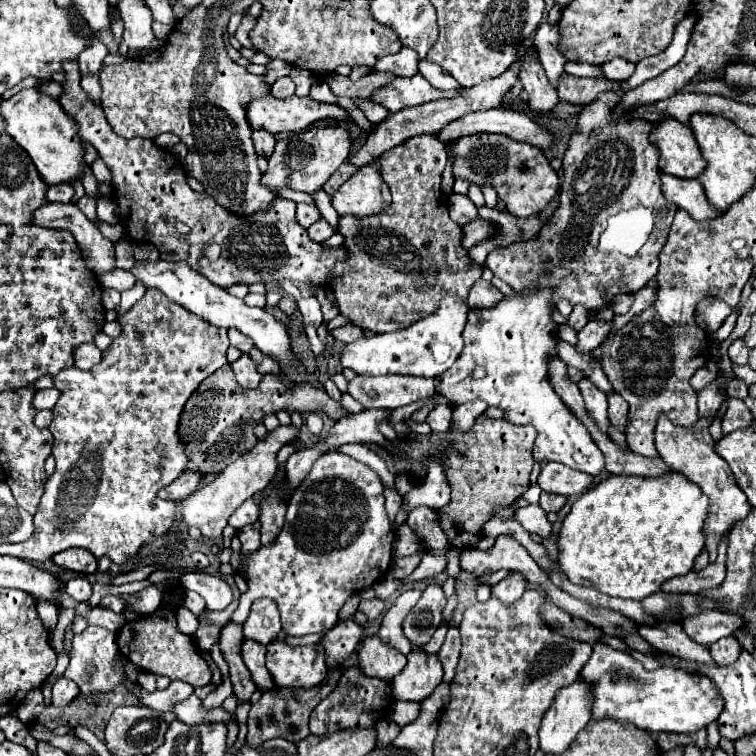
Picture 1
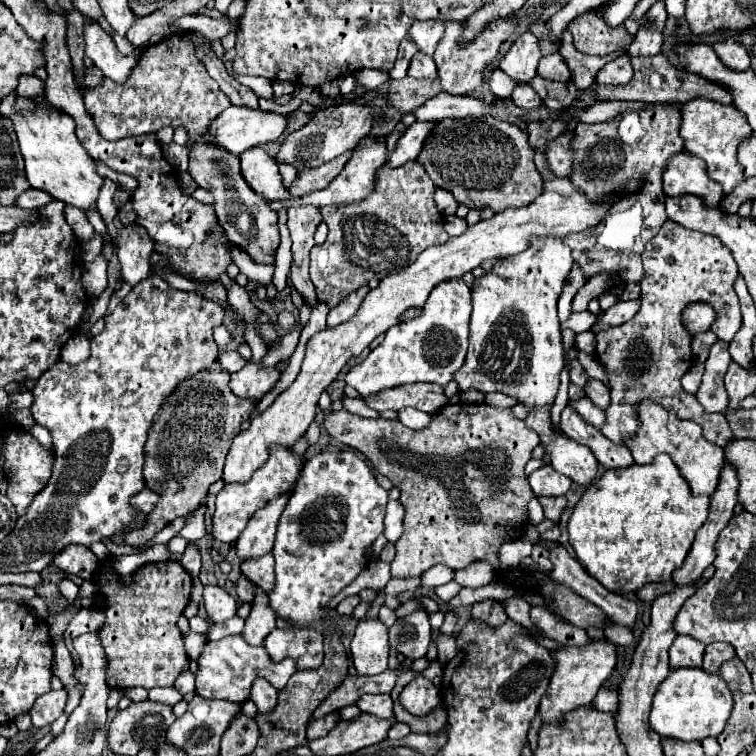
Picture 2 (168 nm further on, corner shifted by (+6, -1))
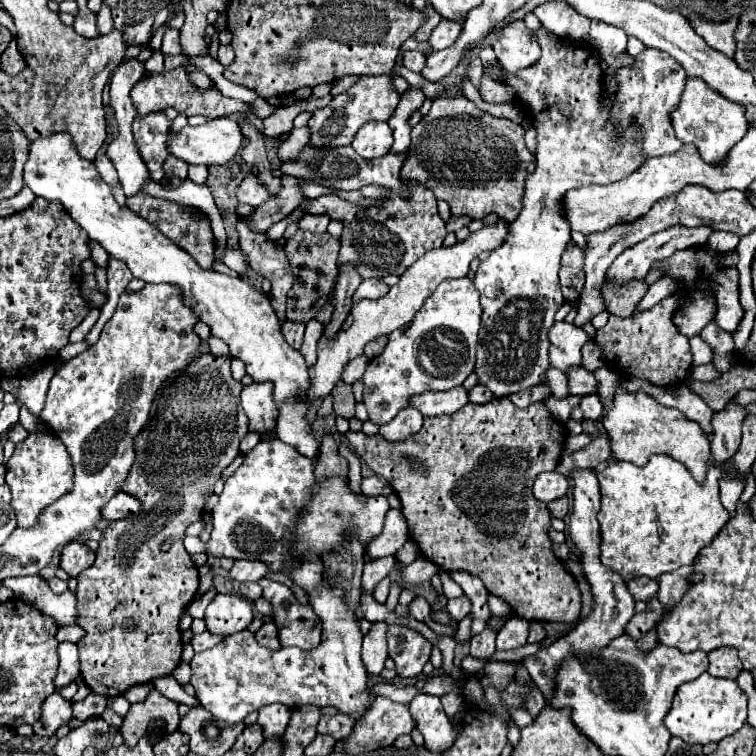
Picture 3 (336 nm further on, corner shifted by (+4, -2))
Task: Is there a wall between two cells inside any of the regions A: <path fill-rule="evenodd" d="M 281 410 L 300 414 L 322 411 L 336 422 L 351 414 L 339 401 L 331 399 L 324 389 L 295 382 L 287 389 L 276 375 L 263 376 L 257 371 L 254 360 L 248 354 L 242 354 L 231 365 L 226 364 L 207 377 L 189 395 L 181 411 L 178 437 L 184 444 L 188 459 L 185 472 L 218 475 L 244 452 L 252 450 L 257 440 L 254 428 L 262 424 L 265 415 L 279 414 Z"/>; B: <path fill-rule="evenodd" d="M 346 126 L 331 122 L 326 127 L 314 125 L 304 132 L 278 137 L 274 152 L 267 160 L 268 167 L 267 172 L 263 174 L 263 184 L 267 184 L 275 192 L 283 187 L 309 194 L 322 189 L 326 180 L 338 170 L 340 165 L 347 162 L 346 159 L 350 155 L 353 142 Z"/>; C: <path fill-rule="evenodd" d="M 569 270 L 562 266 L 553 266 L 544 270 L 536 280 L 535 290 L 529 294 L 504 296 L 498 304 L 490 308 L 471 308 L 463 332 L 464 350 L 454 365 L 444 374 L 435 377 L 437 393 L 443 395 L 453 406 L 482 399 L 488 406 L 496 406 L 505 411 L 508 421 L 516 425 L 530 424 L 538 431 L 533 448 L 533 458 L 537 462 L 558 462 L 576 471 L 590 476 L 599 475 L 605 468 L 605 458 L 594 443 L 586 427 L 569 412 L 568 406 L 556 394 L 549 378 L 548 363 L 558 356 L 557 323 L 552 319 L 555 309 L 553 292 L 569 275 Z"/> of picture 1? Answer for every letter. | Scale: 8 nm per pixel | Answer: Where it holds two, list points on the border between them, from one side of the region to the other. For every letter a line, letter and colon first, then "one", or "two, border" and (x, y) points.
A: two, border (230, 365), (234, 373), (234, 379), (246, 388), (257, 386), (263, 376)
B: one
C: one

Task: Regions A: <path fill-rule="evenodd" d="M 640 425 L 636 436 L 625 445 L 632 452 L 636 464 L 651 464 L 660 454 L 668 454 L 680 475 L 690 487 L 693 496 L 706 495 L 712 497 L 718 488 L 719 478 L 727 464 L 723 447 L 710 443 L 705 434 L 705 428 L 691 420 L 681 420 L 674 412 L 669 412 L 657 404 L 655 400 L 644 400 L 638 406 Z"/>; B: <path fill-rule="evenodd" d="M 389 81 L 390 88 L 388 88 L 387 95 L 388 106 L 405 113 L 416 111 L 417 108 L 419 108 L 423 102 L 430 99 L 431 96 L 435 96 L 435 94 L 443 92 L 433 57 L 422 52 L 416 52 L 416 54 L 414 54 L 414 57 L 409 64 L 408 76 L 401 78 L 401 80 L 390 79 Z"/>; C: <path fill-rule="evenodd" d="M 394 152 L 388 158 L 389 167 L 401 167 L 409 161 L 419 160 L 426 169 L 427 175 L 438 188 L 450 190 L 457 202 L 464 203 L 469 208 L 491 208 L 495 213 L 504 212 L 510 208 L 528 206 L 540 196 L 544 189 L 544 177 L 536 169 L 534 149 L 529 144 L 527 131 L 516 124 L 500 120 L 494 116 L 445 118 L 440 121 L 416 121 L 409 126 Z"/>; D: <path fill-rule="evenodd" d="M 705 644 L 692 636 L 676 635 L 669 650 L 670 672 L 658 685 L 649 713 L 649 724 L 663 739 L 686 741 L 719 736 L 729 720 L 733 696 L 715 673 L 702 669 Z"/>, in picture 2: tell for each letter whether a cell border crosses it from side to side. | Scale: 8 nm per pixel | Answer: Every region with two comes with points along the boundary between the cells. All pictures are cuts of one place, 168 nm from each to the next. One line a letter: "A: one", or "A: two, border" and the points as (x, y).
A: one
B: two, border (408, 75), (412, 75), (417, 79), (432, 81), (437, 79)
C: two, border (436, 122), (433, 130), (423, 142), (417, 158)
D: two, border (701, 667), (677, 667), (671, 671)

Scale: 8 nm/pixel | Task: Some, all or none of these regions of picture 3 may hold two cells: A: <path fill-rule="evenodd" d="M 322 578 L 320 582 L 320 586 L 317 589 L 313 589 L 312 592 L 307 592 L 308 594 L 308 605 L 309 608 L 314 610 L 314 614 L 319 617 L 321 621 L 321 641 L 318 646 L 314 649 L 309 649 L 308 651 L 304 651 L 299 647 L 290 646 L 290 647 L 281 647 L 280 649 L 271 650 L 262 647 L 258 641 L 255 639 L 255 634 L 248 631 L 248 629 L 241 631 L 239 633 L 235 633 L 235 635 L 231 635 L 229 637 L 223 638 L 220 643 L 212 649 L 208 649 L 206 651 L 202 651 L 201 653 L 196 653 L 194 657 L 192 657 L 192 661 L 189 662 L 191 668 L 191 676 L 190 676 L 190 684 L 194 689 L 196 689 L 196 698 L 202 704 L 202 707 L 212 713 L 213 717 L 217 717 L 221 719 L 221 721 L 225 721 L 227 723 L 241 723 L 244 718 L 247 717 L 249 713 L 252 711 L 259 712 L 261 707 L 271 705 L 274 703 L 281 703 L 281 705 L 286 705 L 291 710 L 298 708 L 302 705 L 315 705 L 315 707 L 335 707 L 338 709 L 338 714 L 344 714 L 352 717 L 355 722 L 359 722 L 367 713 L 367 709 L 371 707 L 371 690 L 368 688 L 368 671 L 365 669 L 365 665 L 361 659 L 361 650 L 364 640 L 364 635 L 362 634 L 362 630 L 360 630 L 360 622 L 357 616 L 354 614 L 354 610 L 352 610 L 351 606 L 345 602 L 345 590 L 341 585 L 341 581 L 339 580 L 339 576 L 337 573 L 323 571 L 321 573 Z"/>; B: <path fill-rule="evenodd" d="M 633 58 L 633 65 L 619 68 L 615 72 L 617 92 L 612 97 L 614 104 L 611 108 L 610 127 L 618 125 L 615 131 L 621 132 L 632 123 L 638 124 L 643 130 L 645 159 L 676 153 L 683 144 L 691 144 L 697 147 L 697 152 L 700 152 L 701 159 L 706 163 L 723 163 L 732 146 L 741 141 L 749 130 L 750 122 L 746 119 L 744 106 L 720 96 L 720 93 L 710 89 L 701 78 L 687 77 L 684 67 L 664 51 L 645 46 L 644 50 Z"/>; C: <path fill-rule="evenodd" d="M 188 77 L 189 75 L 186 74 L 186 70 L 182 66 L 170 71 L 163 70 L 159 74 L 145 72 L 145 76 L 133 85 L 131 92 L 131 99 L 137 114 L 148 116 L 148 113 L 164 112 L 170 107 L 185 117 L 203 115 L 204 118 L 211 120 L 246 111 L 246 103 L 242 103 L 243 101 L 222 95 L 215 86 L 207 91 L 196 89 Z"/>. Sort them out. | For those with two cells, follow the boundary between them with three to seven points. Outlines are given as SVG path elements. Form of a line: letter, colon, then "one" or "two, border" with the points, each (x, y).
A: one
B: two, border (687, 77), (678, 105), (670, 114), (673, 132), (683, 143)
C: one

